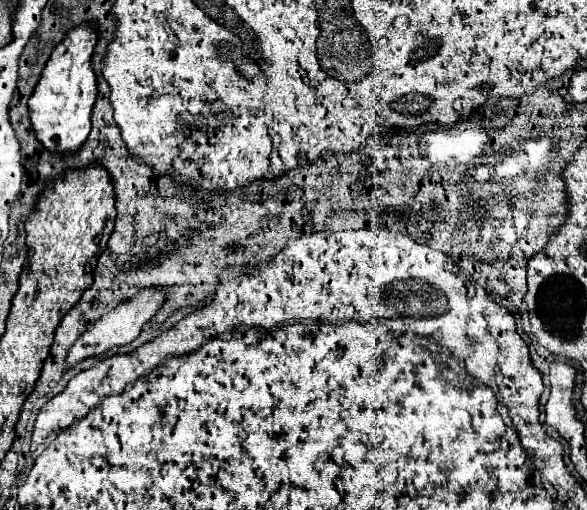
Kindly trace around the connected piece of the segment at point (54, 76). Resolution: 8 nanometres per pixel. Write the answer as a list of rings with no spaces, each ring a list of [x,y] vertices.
[[[81,23],[53,49],[33,97],[29,99],[29,117],[37,139],[49,151],[75,151],[83,145],[91,131],[91,113],[97,99],[97,77],[91,67],[91,57],[99,33],[95,25]]]

